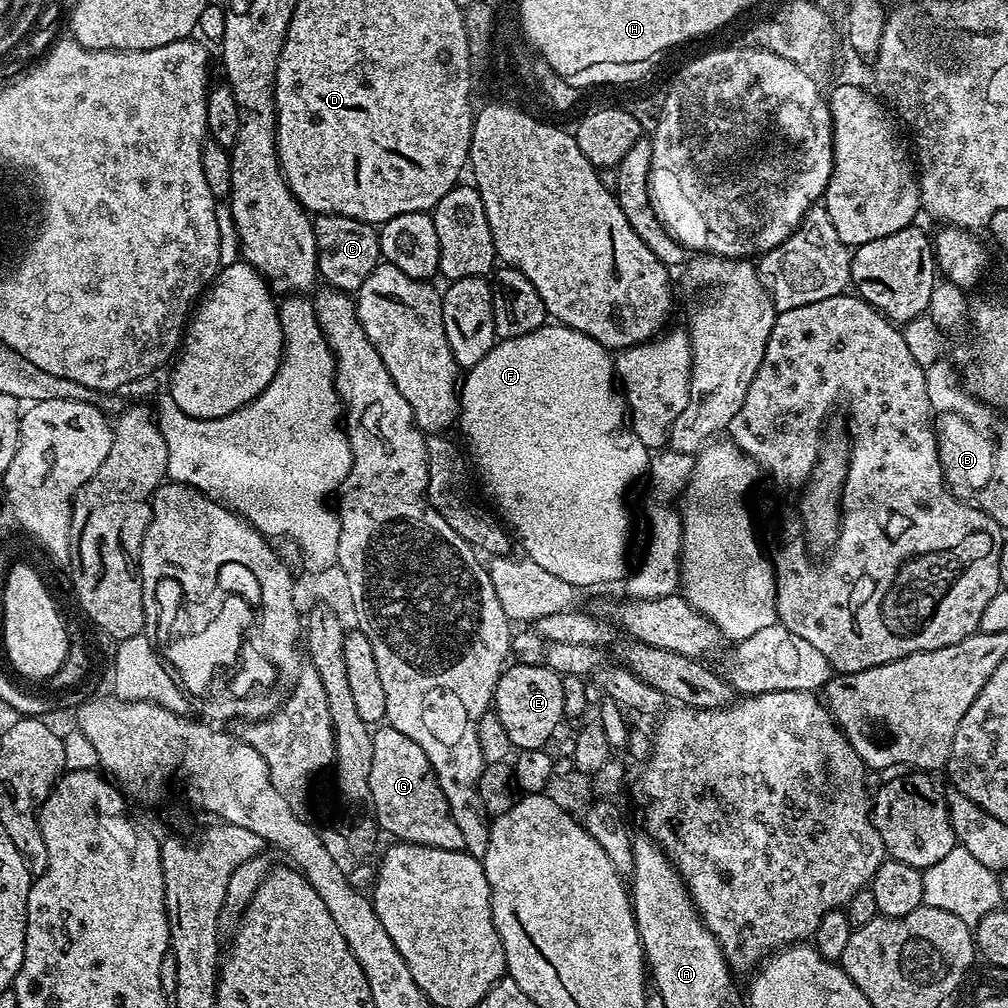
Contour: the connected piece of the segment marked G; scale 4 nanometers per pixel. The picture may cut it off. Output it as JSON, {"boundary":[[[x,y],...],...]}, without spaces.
{"boundary":[[[390,726],[377,727],[372,732],[372,741],[374,742],[374,759],[370,765],[368,781],[372,795],[370,808],[375,815],[376,823],[385,833],[389,832],[392,838],[397,841],[406,844],[421,844],[438,850],[463,852],[462,833],[458,831],[458,826],[450,814],[446,794],[442,794],[442,790],[438,786],[436,775],[426,754],[422,754],[422,746],[418,746],[418,742],[406,738],[406,734],[402,734],[402,730],[394,730]]]}

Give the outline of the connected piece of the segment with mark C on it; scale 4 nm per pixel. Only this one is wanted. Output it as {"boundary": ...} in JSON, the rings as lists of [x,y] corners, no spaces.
{"boundary":[[[317,215],[313,219],[317,247],[317,271],[331,289],[354,294],[381,261],[377,229],[358,219]]]}

